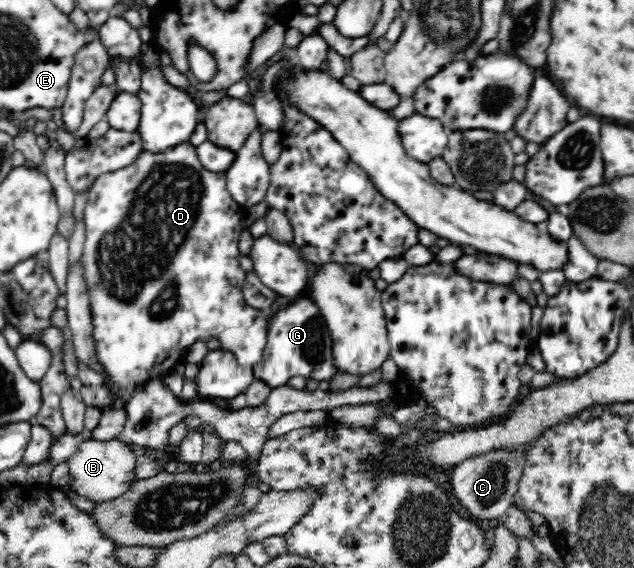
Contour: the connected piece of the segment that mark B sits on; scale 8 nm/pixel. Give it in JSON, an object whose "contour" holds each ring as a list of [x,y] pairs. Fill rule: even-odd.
{"contour":[[[117,439],[109,440],[109,442],[85,440],[79,445],[77,452],[72,454],[68,462],[68,484],[79,496],[85,496],[85,498],[94,503],[113,500],[117,496],[121,496],[133,483],[133,464],[135,464],[135,456],[133,454],[123,456],[123,460],[121,460],[121,444],[117,442]],[[121,462],[125,466],[131,464],[131,470],[129,468],[121,468]]]}

